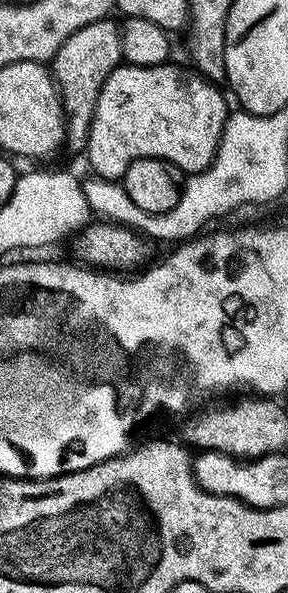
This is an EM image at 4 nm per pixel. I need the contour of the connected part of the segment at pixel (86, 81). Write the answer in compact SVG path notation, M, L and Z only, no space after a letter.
M108 18L89 22L89 26L77 30L77 34L69 34L69 38L65 38L61 50L57 50L57 54L49 61L49 71L55 78L55 86L61 93L63 107L69 117L65 144L68 149L71 147L75 152L82 153L86 149L87 135L91 133L91 123L97 106L97 98L101 94L101 86L105 86L105 78L109 78L109 74L113 74L113 70L119 67L123 60L121 28L118 23L114 24L113 21L114 19Z

